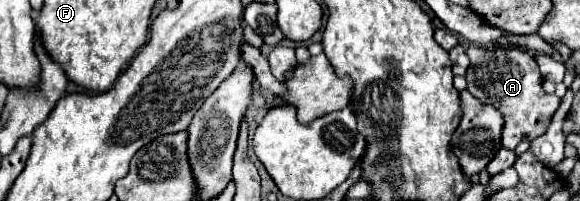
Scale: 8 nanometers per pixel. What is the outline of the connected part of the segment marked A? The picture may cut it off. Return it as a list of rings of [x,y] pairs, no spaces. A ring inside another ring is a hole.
[[[469,47],[467,55],[471,65],[467,69],[467,91],[481,101],[495,101],[495,107],[501,111],[505,125],[501,143],[505,149],[515,149],[517,143],[543,135],[549,127],[553,113],[559,107],[557,95],[547,95],[543,91],[543,79],[539,75],[533,55],[517,47]]]

